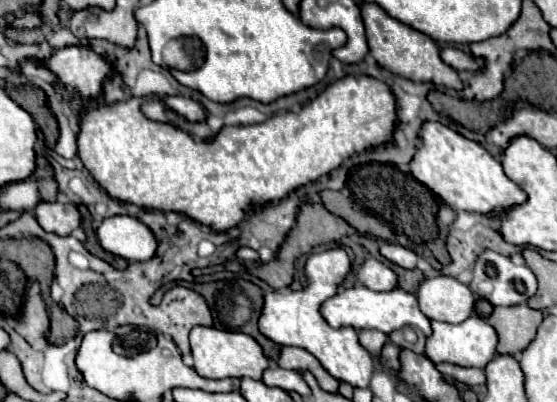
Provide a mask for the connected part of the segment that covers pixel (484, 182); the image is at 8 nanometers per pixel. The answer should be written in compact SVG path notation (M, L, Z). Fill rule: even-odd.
M425 122L421 128L421 144L409 164L413 176L441 196L455 210L477 212L483 216L499 218L511 206L527 200L525 192L505 176L503 166L481 144L467 140L439 122Z

